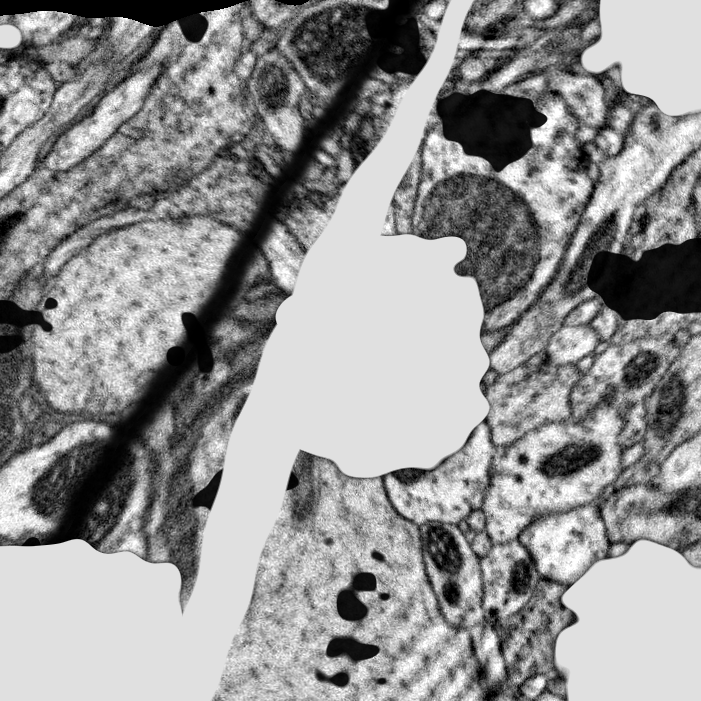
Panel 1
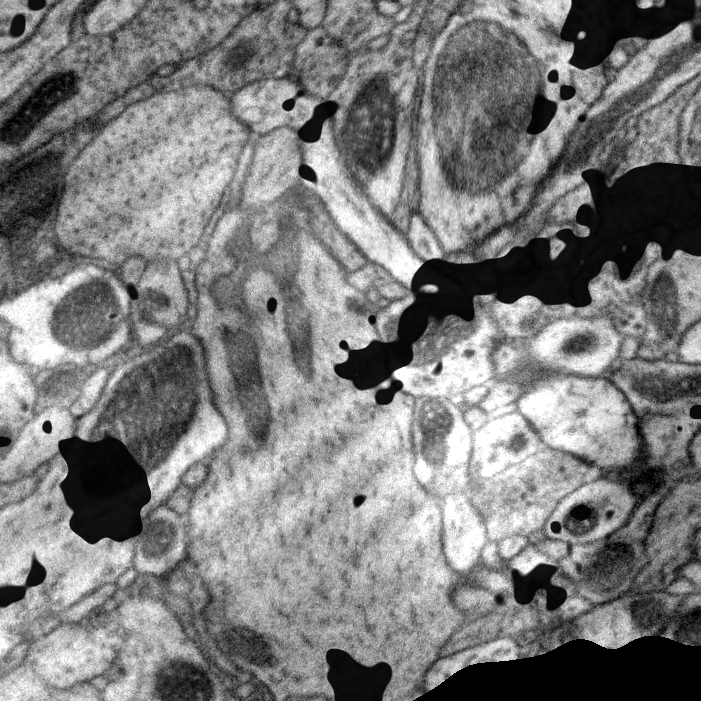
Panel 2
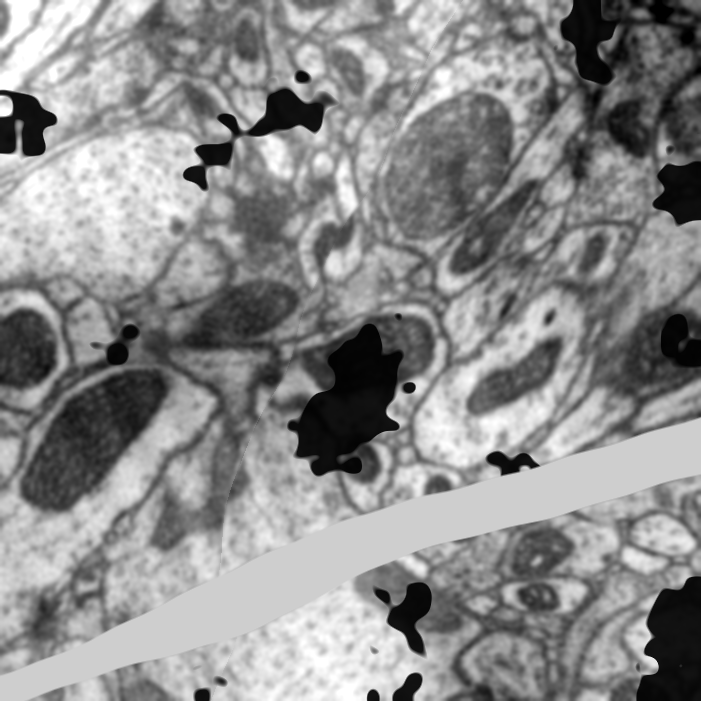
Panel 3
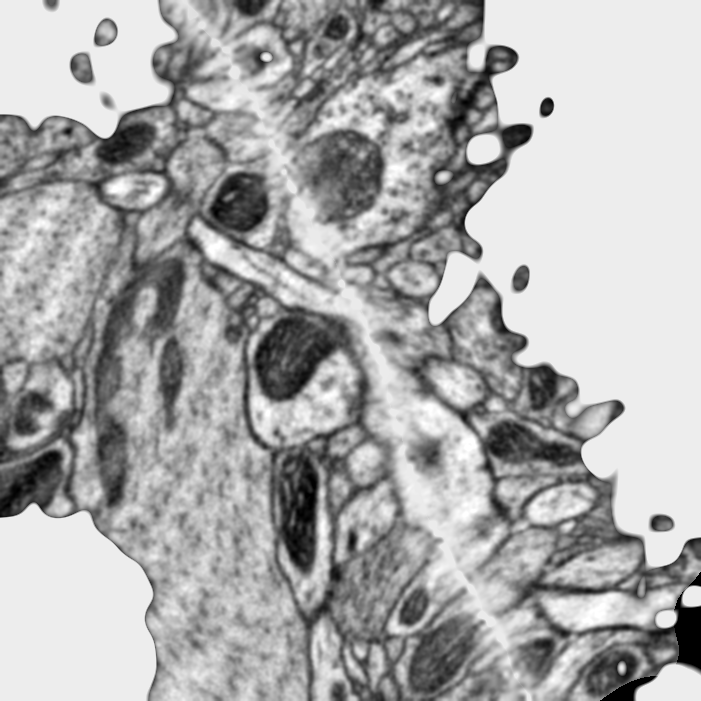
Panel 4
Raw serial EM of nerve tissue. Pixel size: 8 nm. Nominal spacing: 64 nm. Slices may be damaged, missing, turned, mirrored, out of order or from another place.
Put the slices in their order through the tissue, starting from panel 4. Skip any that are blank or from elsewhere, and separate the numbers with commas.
4, 2, 1, 3

